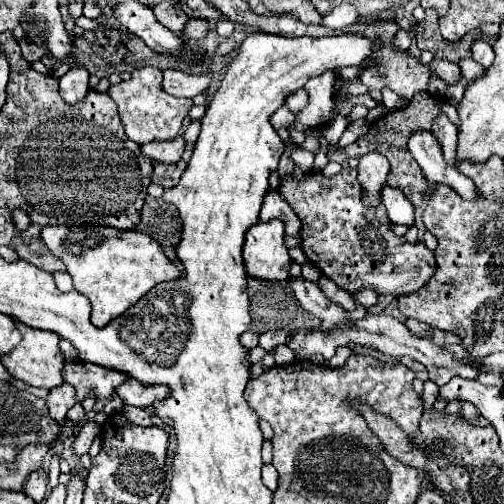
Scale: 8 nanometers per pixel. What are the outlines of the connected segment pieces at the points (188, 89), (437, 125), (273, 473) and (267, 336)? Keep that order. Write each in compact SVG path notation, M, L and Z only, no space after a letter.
M165 70L161 88L163 88L163 92L167 92L171 96L193 98L193 96L201 94L209 84L211 84L209 74L193 76L193 74L185 74L185 72L177 72L177 70Z
M439 114L433 124L431 130L435 132L435 136L439 138L441 146L443 146L443 156L449 164L455 164L455 146L457 146L457 126L445 116Z
M273 464L263 466L263 484L265 484L271 492L277 490L277 470L275 470Z
M269 330L269 332L261 334L259 344L269 352L269 350L273 350L273 348L279 346L279 344L289 344L291 334L293 334L293 332L289 332L289 330Z

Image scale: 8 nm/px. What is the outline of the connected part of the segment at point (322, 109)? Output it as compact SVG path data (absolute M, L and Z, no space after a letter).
M331 70L321 76L311 78L305 84L305 92L309 94L309 104L301 112L295 114L295 122L289 126L291 130L305 132L311 128L321 128L337 116L335 80L337 80L337 72Z

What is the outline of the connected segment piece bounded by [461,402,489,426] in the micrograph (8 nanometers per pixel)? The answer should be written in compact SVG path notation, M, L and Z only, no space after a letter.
M463 402L461 416L463 416L463 418L467 418L467 422L473 422L475 426L489 426L489 422L479 414L479 410L477 410L471 402Z

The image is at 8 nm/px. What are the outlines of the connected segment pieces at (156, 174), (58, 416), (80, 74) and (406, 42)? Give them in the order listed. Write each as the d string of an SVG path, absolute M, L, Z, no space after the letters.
M185 160L181 162L175 162L175 164L165 164L165 162L159 162L155 164L155 170L153 170L153 182L163 186L163 188L173 188L177 186L183 170L185 170Z
M61 384L57 388L53 388L49 392L49 396L45 398L45 404L49 408L49 416L55 420L55 422L61 422L65 420L67 416L67 410L75 404L75 388L67 386L67 384Z
M71 66L67 74L59 80L59 94L65 102L79 102L89 92L89 72L83 66Z
M399 29L395 34L393 45L401 51L408 51L411 46L412 39L408 31Z

